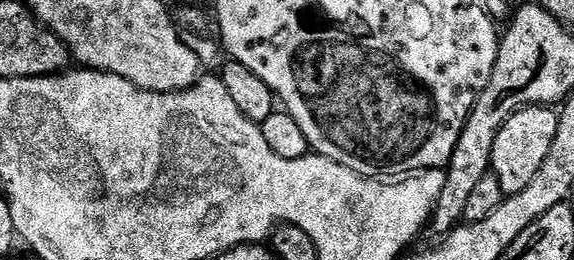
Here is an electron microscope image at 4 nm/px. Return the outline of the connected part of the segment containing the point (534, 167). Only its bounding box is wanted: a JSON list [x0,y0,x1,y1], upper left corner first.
[491,106,558,196]

